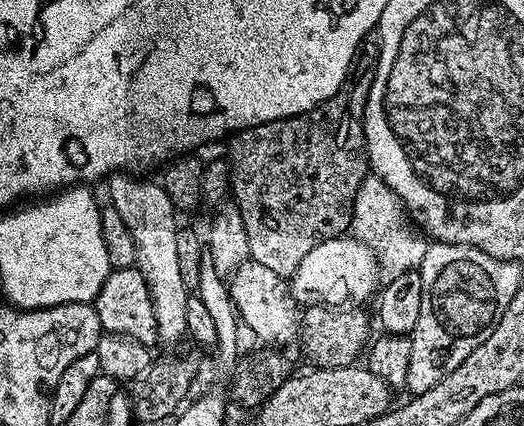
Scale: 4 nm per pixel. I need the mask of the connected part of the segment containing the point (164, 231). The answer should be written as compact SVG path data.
M113 173L107 176L110 205L126 221L126 229L130 229L130 237L134 237L134 253L136 266L146 281L146 289L150 289L150 301L154 305L154 321L156 322L156 337L161 344L176 343L188 335L186 323L186 305L190 292L182 281L182 268L178 265L178 212L170 201L163 186L159 182L151 183L148 177L137 177L132 173Z

